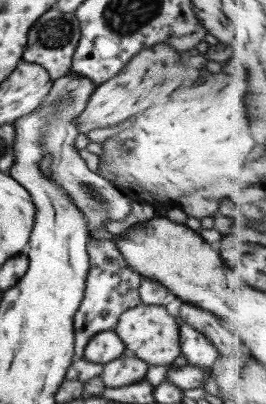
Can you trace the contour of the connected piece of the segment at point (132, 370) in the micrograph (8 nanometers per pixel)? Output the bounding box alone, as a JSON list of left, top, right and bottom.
[101,356,147,388]

